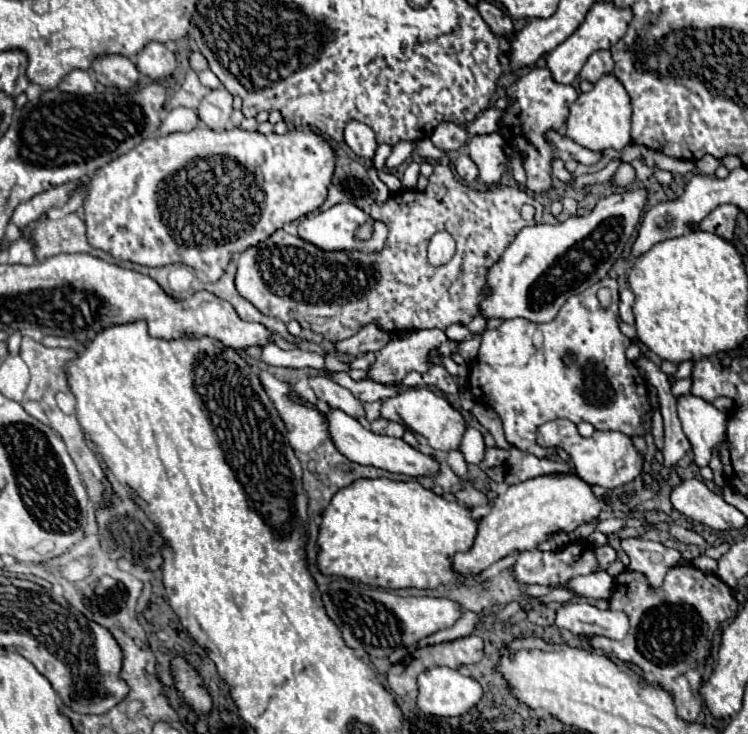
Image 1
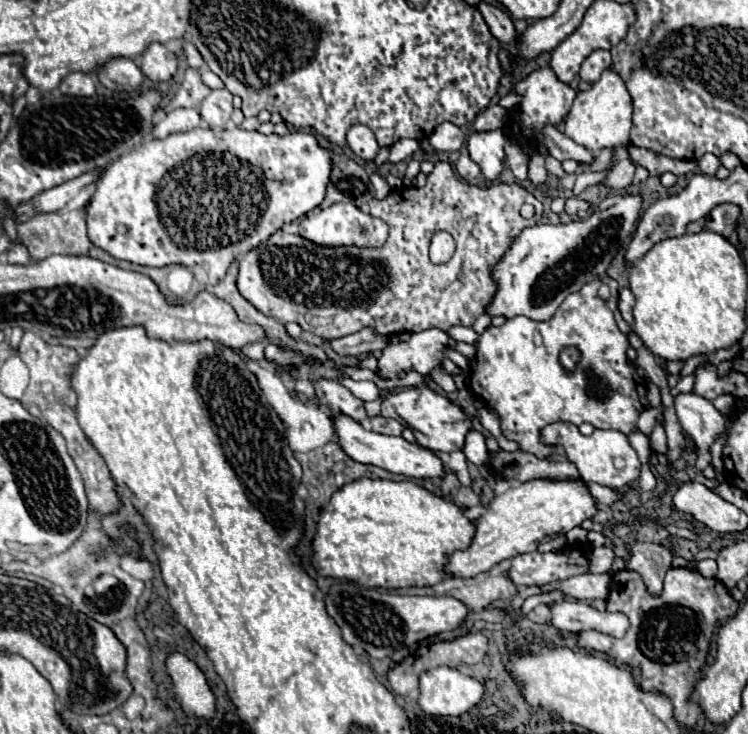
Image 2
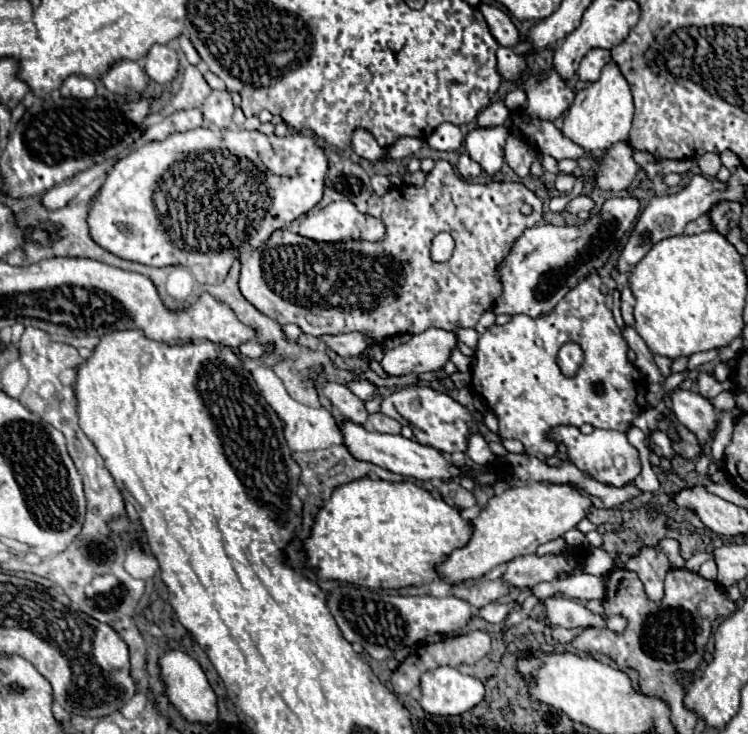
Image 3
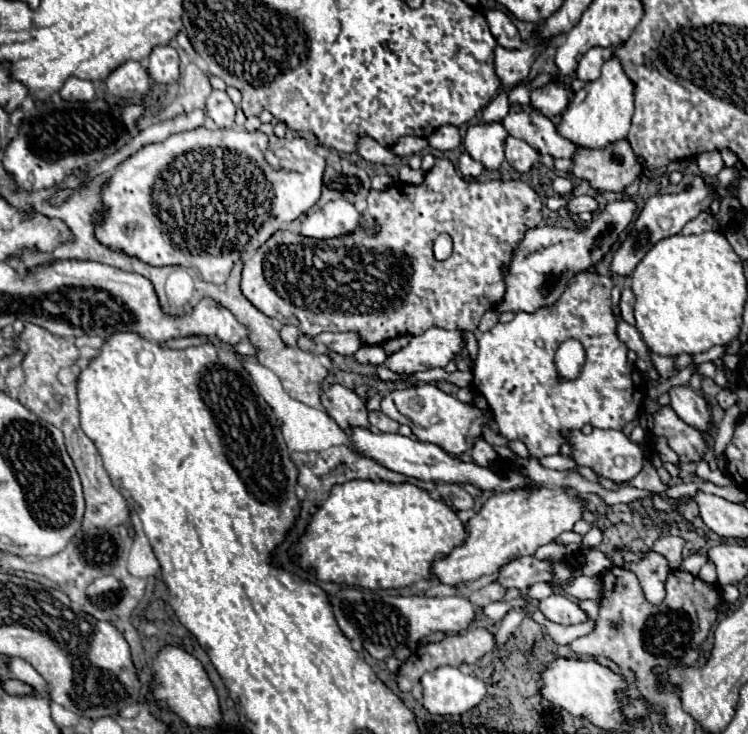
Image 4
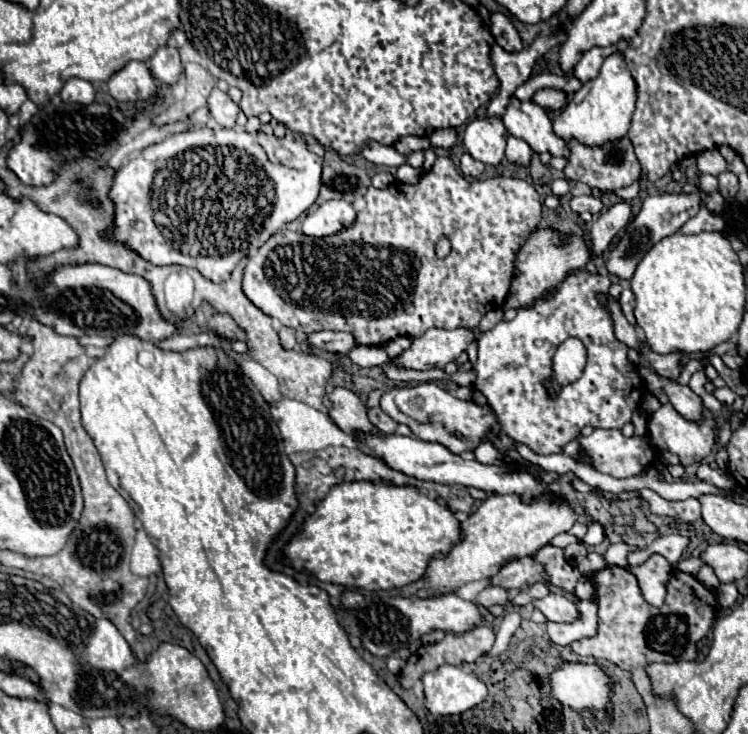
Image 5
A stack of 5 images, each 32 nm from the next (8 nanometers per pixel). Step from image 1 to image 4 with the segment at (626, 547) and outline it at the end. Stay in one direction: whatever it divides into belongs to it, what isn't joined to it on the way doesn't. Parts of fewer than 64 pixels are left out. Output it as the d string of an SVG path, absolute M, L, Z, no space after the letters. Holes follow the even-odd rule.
M648 550L640 562L628 562L628 564L624 564L624 568L632 570L638 576L638 580L644 588L644 594L650 602L654 602L654 604L662 602L664 582L670 572L668 560L662 554Z

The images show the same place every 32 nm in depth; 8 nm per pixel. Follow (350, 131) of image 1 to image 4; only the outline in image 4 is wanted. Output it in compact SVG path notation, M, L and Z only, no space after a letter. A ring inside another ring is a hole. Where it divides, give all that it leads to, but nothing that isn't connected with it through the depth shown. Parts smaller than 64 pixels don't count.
M358 136L358 142L356 142L356 152L358 156L362 156L364 160L368 162L374 162L374 164L398 164L402 158L394 156L388 148L380 146L374 138L370 136Z

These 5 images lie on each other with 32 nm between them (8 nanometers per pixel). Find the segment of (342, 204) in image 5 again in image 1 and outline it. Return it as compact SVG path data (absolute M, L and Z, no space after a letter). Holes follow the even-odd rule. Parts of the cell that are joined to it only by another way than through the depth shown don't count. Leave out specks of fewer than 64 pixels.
M338 204L338 206L332 206L326 212L304 216L300 220L300 224L298 224L298 236L302 240L314 244L320 250L326 250L326 252L338 252L338 250L360 250L360 252L366 252L366 254L380 252L384 248L384 242L386 242L386 236L388 236L386 226L382 222L376 222L372 238L366 240L366 242L360 242L360 240L354 238L354 230L364 222L366 222L366 214L358 206L354 206L354 204Z

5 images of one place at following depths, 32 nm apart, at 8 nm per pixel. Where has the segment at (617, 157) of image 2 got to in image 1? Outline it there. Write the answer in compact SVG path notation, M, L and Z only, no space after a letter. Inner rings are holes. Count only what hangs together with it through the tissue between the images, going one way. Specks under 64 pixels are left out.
M622 162L622 166L620 166L618 172L614 174L614 184L618 184L620 188L624 188L624 186L632 184L634 180L636 180L636 172L634 172L634 168L632 168L630 164Z

